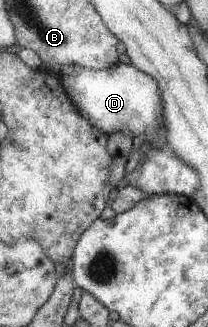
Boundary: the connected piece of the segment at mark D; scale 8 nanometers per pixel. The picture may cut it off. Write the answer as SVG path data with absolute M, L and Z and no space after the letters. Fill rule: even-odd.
M117 63L114 67L104 68L103 70L93 70L90 68L81 68L74 65L44 65L46 70L52 70L55 74L59 75L61 83L63 84L64 91L71 98L71 102L80 111L80 115L92 127L98 128L105 134L110 135L114 132L123 134L130 134L131 137L136 137L140 134L145 135L143 142L147 141L150 147L155 145L157 139L155 138L154 131L162 130L165 134L163 125L163 100L159 92L159 86L152 79L151 75L140 71L138 68L130 64Z

